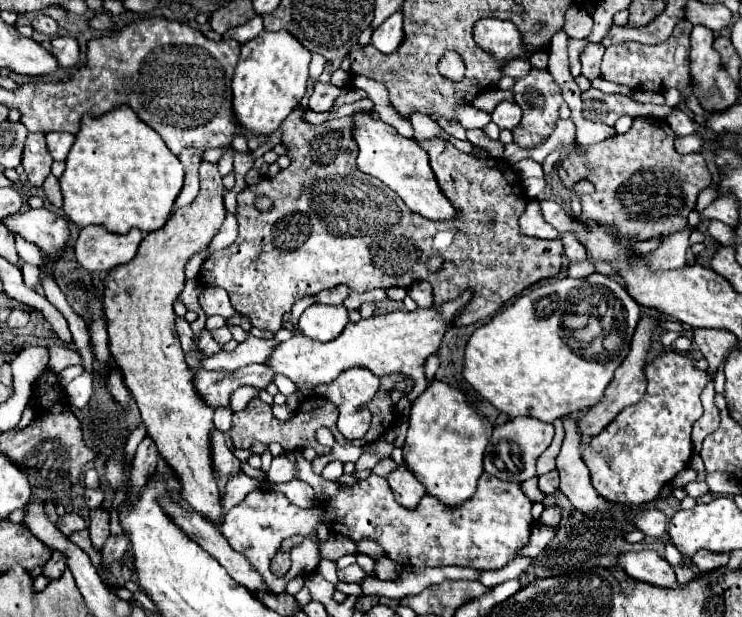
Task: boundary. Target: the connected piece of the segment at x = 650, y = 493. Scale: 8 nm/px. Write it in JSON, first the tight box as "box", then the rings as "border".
{"box":[581,351,709,505],"border":[[[675,351],[657,355],[651,363],[645,365],[643,371],[647,377],[647,391],[641,401],[625,407],[597,437],[591,439],[591,443],[581,453],[583,463],[591,471],[591,485],[597,495],[623,505],[641,505],[653,501],[661,493],[661,489],[689,465],[689,459],[693,455],[691,425],[703,415],[699,395],[709,381],[709,375],[705,371],[697,371],[693,367],[693,359]]]}

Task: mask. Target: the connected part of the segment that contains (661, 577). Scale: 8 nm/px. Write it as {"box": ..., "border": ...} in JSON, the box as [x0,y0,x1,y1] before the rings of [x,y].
{"box":[619,551,677,587],"border":[[[637,551],[625,553],[619,557],[619,565],[627,571],[627,575],[645,581],[655,587],[677,587],[673,567],[659,557],[655,551]]]}

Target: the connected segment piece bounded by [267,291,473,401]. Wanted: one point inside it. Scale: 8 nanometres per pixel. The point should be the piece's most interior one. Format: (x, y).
(400, 342)

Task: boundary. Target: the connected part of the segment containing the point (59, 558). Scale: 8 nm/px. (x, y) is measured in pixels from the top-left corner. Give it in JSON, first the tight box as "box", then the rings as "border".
{"box":[43,551,67,581],"border":[[[53,551],[51,559],[43,565],[43,575],[47,575],[53,581],[53,579],[61,577],[61,573],[65,571],[65,567],[67,567],[65,565],[65,555],[61,551]]]}

